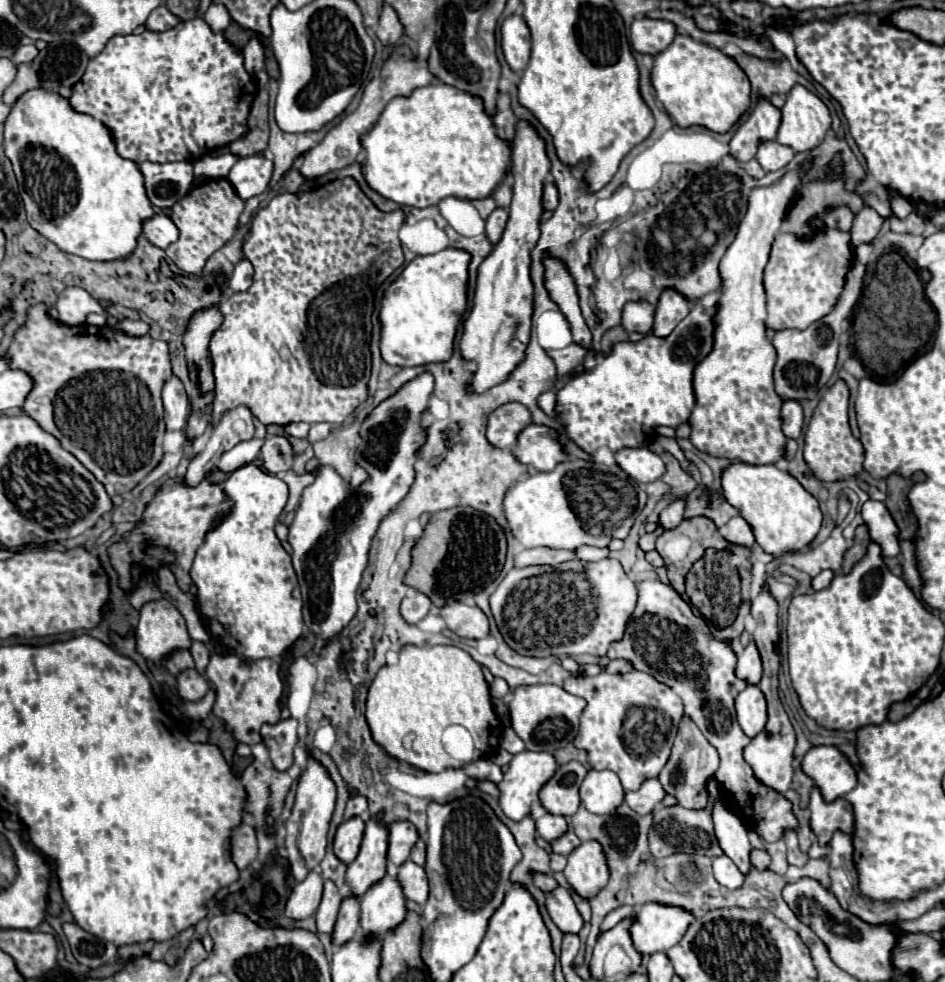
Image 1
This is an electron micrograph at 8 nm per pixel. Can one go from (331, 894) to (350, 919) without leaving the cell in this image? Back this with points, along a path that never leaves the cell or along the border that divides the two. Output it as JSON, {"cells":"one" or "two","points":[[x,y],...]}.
{"cells":"two","points":[[331,935],[334,931],[334,926],[337,922],[337,915],[339,914],[341,903],[343,902],[344,894]]}

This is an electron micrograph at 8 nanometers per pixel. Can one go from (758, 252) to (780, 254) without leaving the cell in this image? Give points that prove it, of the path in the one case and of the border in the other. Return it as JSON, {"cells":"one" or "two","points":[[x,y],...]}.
{"cells":"two","points":[[767,329],[765,325],[767,310],[763,273],[769,260],[772,244],[777,233],[780,232]]}

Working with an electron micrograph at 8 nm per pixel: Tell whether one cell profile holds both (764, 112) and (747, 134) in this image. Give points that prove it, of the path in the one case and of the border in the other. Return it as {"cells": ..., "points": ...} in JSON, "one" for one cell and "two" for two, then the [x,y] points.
{"cells":"one","points":[[751,121]]}

